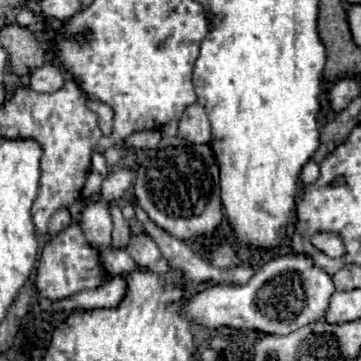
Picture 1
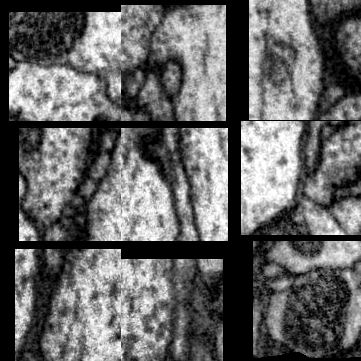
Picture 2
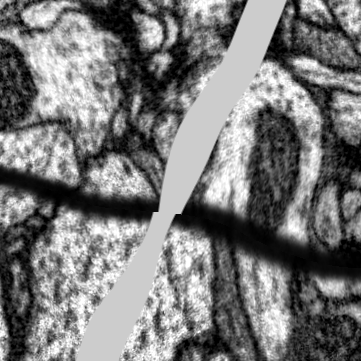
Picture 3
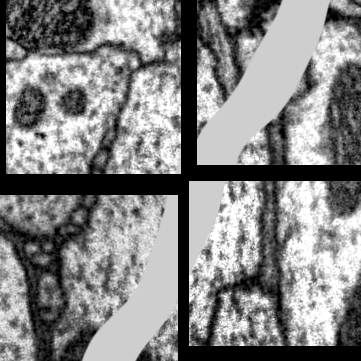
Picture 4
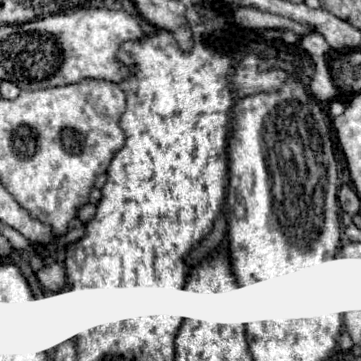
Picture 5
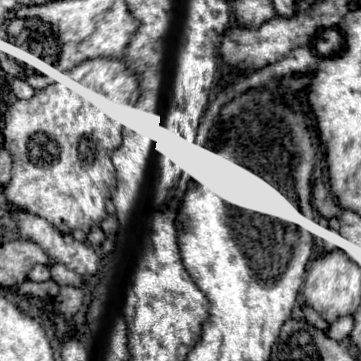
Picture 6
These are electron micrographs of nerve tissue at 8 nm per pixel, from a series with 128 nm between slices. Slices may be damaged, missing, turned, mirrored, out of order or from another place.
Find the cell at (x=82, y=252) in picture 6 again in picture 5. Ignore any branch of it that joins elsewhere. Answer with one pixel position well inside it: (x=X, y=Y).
(x=2, y=203)

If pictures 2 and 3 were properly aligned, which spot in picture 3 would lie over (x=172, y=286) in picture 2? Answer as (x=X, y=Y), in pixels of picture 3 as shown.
(x=218, y=292)

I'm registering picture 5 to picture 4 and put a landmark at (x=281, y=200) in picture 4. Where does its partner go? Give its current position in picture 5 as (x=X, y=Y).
(x=235, y=214)

